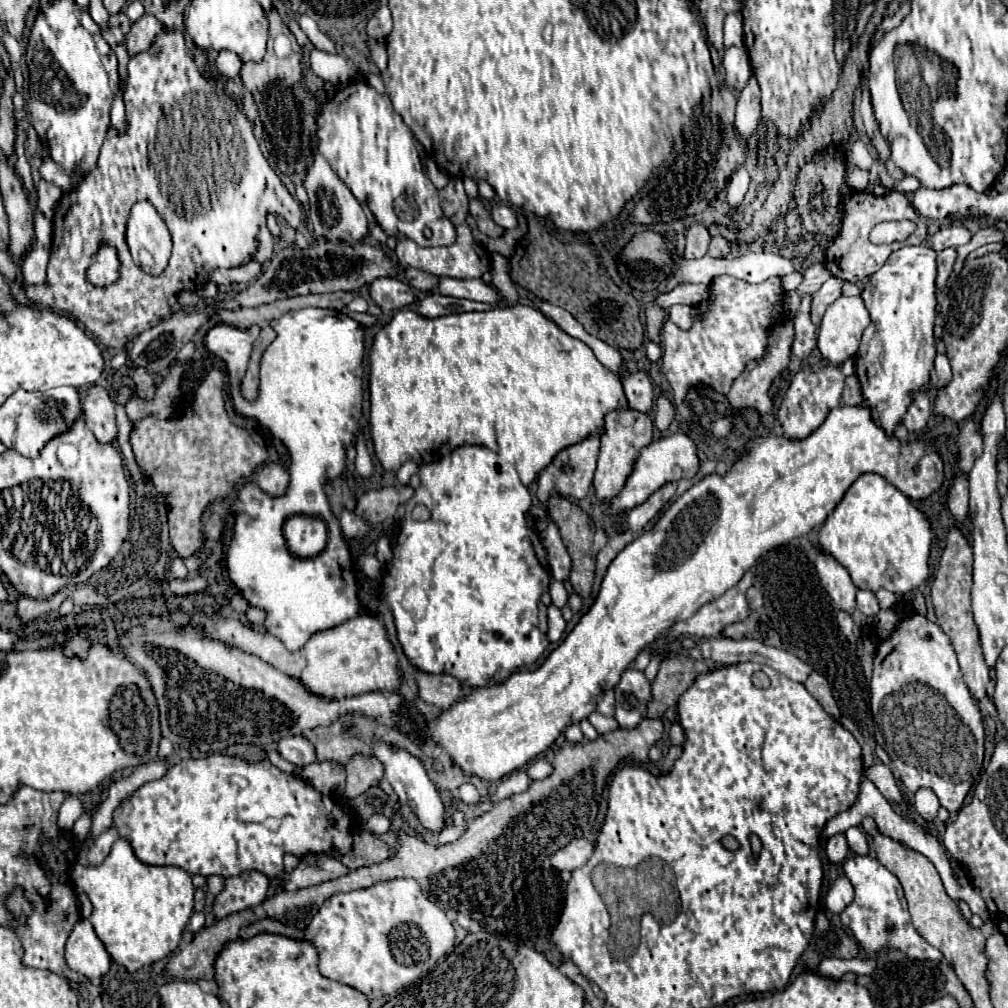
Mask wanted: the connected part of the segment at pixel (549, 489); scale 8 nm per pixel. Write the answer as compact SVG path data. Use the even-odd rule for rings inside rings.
M588 435L584 441L562 449L538 477L538 499L546 501L554 493L586 497L596 471L598 449L598 435Z

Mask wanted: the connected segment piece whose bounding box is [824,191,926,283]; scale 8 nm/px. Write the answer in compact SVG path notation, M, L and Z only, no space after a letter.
M852 191L850 197L840 201L838 213L840 213L840 229L838 229L838 235L832 239L832 245L826 249L824 267L834 277L850 281L850 283L864 281L866 277L876 273L884 265L888 255L894 251L894 243L891 245L872 245L870 243L868 235L874 225L878 225L882 221L892 221L892 219L910 219L916 223L916 231L904 245L922 245L926 239L926 219L920 217L912 209L912 205L908 203L904 193L892 191L888 195L874 195L868 191Z

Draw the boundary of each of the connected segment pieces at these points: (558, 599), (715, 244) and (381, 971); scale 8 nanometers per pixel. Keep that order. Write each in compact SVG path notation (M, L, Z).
M552 579L552 583L550 583L550 597L552 597L552 603L554 603L558 609L568 607L568 591L566 591L564 583Z
M722 235L712 237L708 253L710 253L712 257L726 257L726 255L730 253L730 241L728 241L728 239L724 239Z
M412 879L384 881L368 889L336 893L328 901L324 901L304 933L306 941L310 941L318 951L320 973L330 981L344 983L364 993L368 1001L384 995L394 995L404 987L418 983L420 977L424 977L440 957L448 955L454 949L456 939L454 927L448 921L446 913L436 907Z

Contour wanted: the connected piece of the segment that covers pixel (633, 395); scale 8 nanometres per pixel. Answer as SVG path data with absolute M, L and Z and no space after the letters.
M632 371L626 377L620 377L620 383L624 387L628 407L636 409L640 413L648 413L654 403L654 389L652 389L652 377L646 371Z

